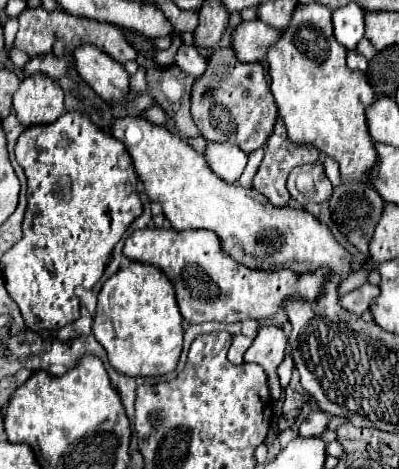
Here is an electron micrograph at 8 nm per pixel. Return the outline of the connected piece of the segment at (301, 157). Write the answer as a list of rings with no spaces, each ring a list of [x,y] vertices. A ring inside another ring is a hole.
[[[278,119],[272,135],[266,141],[264,159],[254,177],[254,189],[258,189],[272,205],[288,205],[290,193],[286,189],[286,177],[294,165],[310,163],[318,159],[318,149],[314,145],[296,145],[288,139],[284,123]]]

